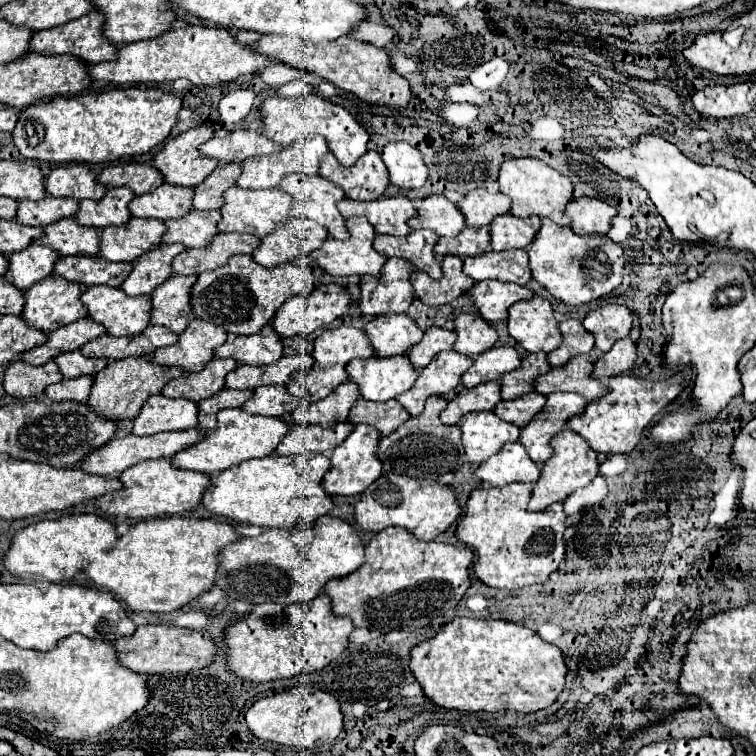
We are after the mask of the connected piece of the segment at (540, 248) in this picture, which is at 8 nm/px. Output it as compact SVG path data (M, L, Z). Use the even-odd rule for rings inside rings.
M542 218L542 226L528 248L528 256L532 278L536 278L556 300L566 306L588 304L600 296L606 296L622 282L622 246L600 234L578 236L570 228L558 226L548 218Z

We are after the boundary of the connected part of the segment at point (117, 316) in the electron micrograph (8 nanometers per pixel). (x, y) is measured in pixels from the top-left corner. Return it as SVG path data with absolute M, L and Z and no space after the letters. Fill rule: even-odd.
M92 286L82 292L82 304L88 310L88 318L102 324L112 336L134 336L150 324L150 296L126 296L120 288Z

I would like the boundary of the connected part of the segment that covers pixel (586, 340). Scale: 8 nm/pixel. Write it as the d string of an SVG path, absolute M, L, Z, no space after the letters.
M564 320L560 322L560 332L562 332L562 344L548 354L548 362L552 368L562 366L568 362L568 358L576 354L588 354L594 348L594 338L584 330L582 322L576 320Z

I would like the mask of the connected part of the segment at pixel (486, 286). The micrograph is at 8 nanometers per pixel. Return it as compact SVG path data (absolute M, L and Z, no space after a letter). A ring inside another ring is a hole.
M496 280L476 282L472 288L468 288L466 294L476 304L480 316L488 324L498 324L500 320L506 320L508 306L512 306L512 302L534 296L526 286L514 282L496 282Z

